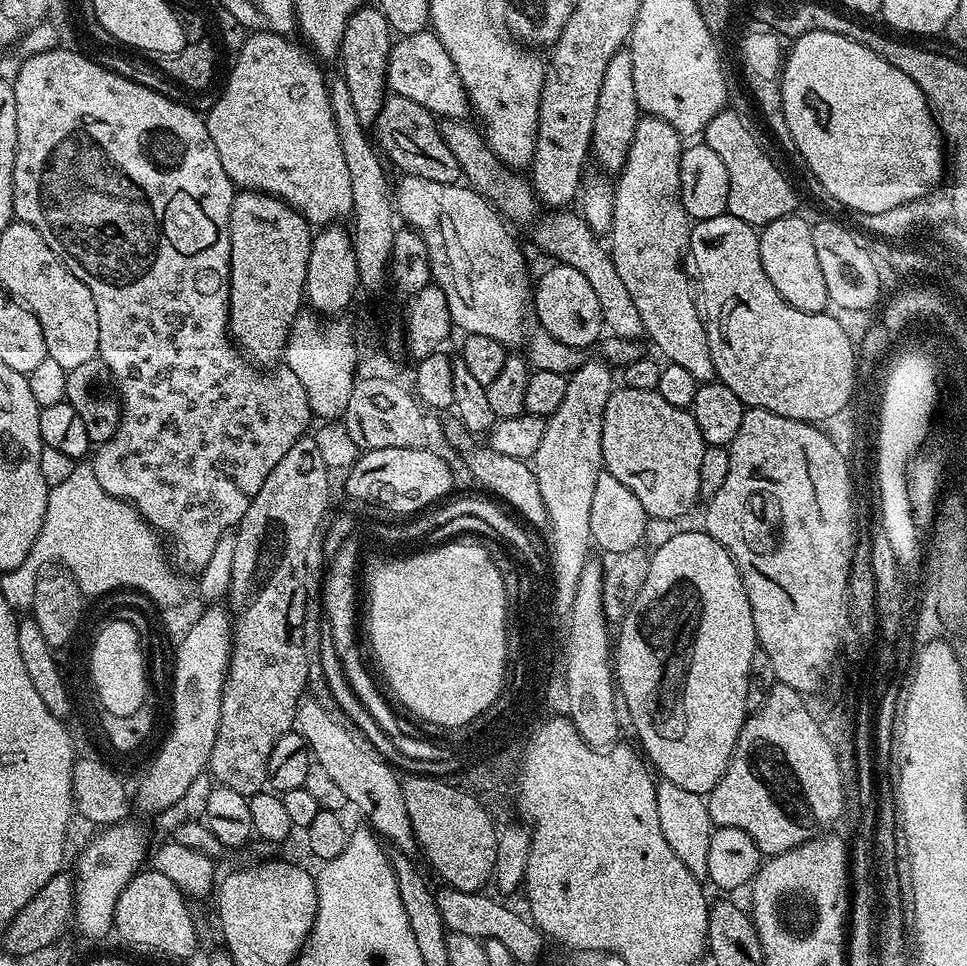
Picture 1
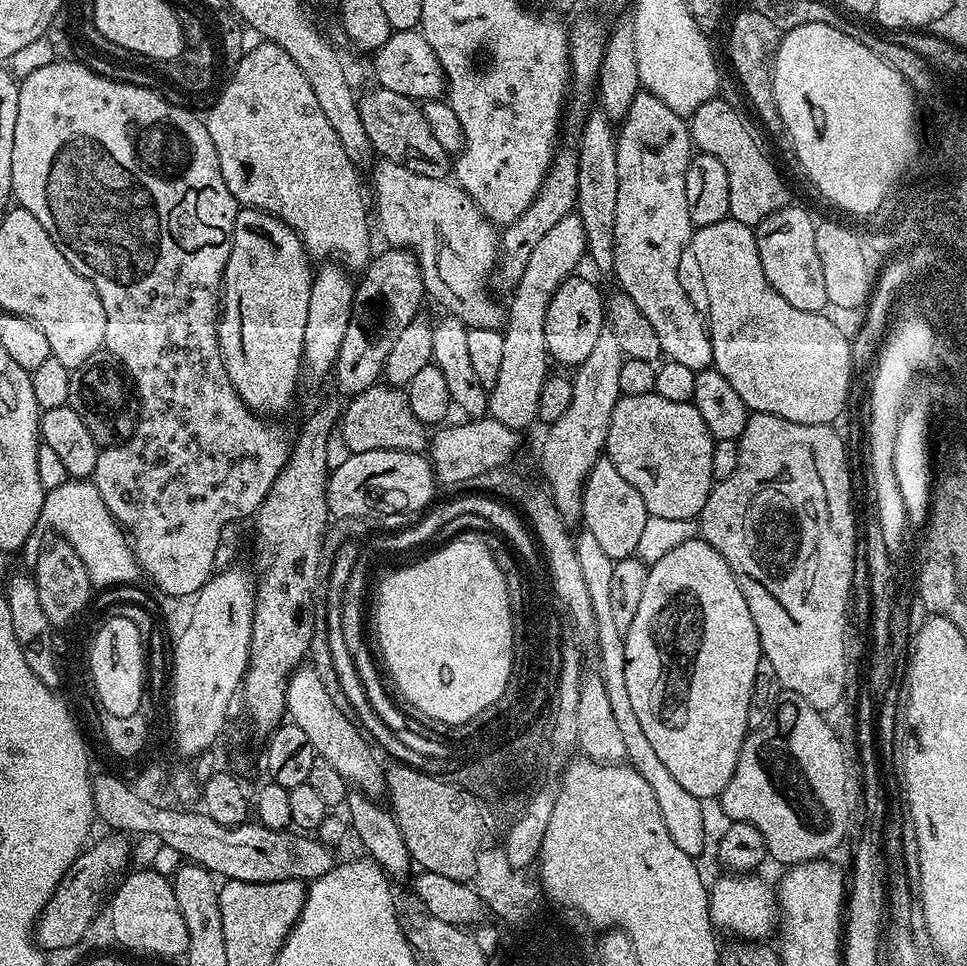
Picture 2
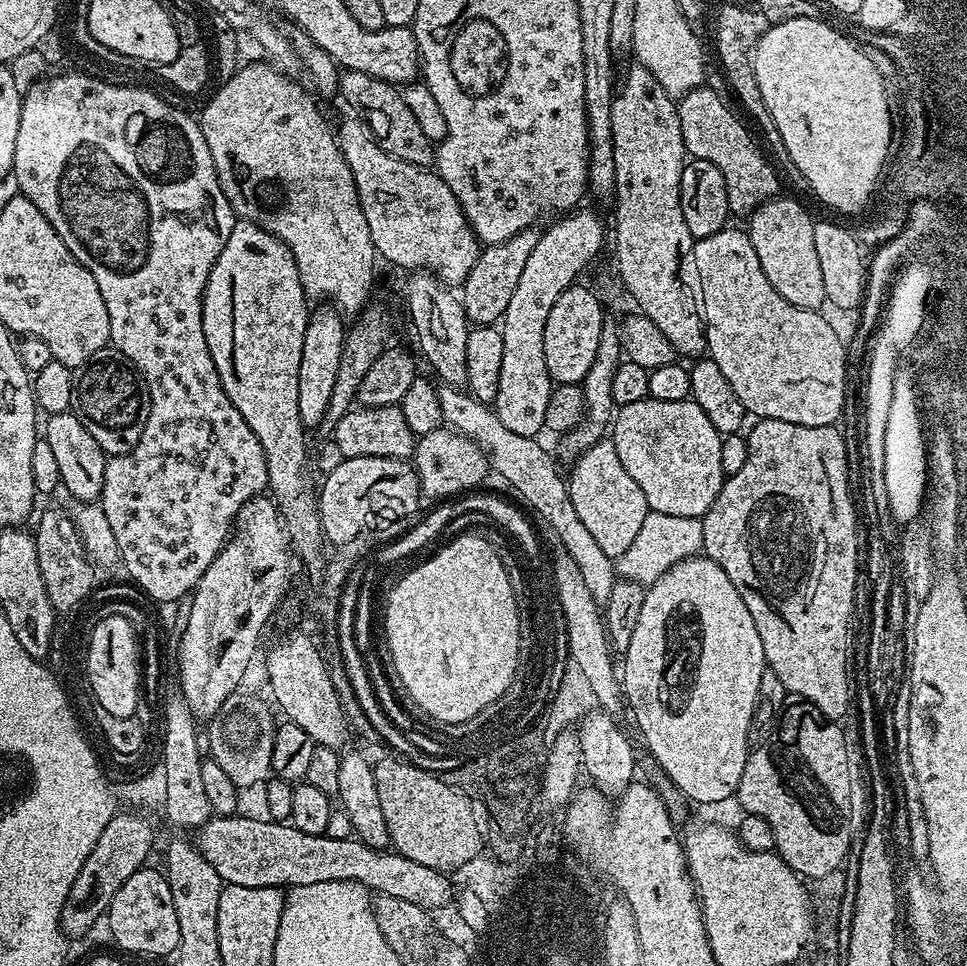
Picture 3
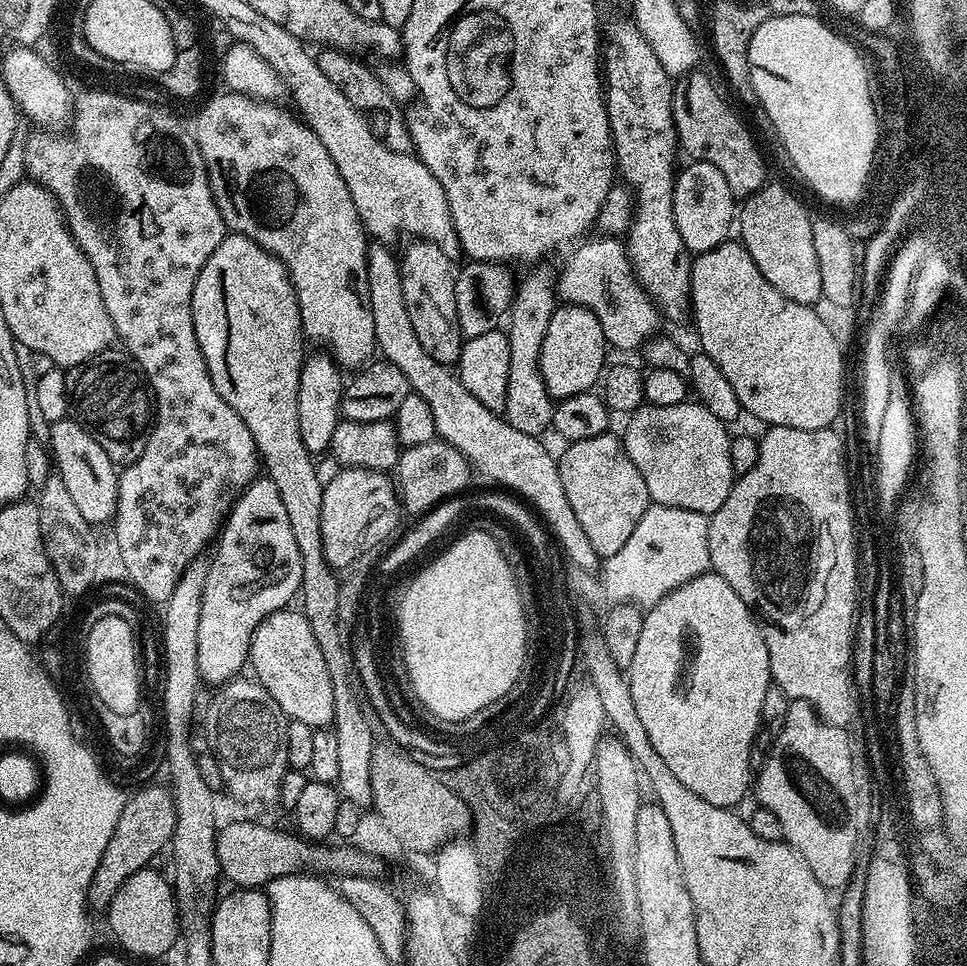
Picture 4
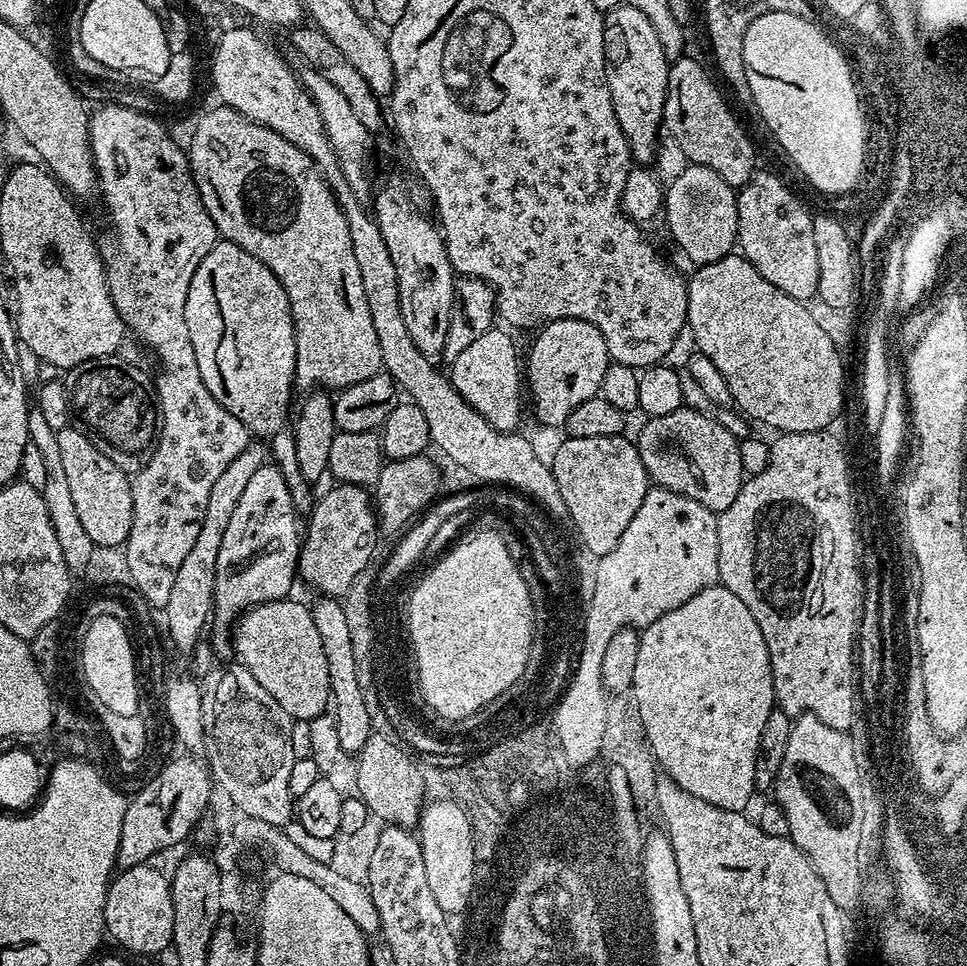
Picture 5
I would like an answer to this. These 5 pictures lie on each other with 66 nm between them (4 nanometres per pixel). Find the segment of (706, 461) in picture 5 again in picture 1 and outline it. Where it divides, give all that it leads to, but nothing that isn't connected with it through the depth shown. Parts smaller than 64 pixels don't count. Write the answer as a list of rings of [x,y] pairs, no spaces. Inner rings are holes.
[[[620,386],[610,394],[602,414],[603,471],[628,487],[651,519],[676,520],[698,499],[705,447],[689,409],[670,406],[656,391]]]

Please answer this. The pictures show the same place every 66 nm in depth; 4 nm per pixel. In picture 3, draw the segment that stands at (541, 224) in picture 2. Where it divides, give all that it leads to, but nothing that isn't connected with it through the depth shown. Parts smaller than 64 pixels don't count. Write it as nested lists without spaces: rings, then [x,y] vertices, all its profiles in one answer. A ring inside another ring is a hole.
[[[531,227],[514,234],[514,238],[506,242],[489,244],[481,251],[462,285],[464,313],[473,325],[492,326],[503,317],[506,306],[518,287],[518,278],[526,266],[526,258],[530,258],[530,250],[538,246],[539,237],[540,232]]]

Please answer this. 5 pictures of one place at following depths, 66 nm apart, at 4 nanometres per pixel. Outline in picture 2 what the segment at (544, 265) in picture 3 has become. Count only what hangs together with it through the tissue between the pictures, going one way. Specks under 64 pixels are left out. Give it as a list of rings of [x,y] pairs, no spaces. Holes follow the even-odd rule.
[[[577,214],[562,218],[562,222],[557,222],[542,237],[542,242],[538,242],[526,262],[526,270],[522,270],[522,278],[518,278],[516,287],[511,289],[512,301],[506,304],[506,323],[502,328],[502,366],[498,369],[498,382],[494,382],[488,393],[488,416],[502,422],[502,426],[528,430],[537,423],[538,398],[550,375],[550,357],[544,329],[546,310],[560,283],[579,269],[576,267],[580,259],[585,259],[587,251],[582,218]]]

